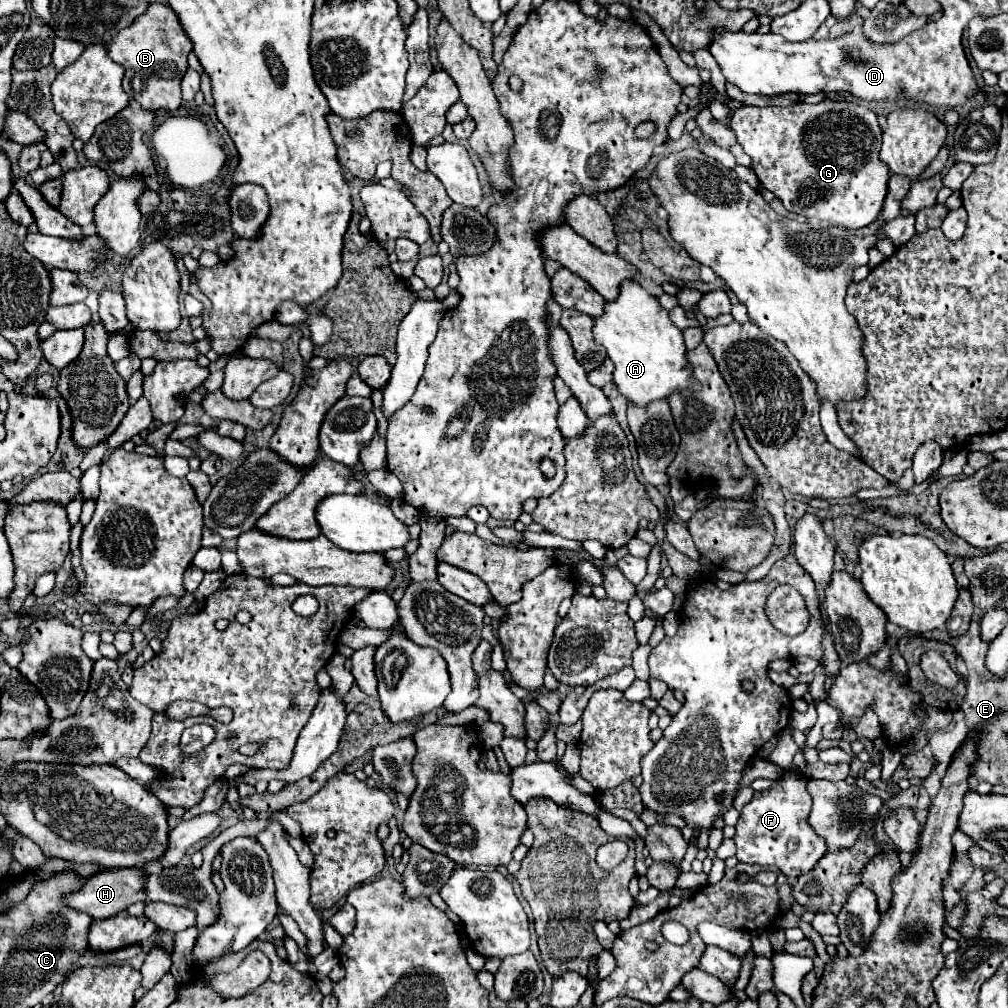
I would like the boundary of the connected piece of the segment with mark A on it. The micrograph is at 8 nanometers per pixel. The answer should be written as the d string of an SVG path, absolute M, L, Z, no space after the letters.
M625 279L619 287L619 299L617 301L607 301L603 307L603 315L593 319L593 339L605 347L609 359L615 365L613 381L617 389L621 391L623 397L637 405L649 405L655 399L669 397L677 389L691 387L691 373L683 371L687 367L687 357L685 357L685 343L683 343L683 331L679 331L673 321L669 319L669 313L661 307L657 297L653 297L647 289L641 287L639 281Z

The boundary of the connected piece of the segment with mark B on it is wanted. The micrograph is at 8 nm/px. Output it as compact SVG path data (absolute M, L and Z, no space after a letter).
M149 5L147 13L137 17L131 27L119 31L107 49L109 57L125 67L125 93L145 111L175 111L181 105L181 79L187 71L187 55L193 51L193 43L183 31L177 13L169 5Z

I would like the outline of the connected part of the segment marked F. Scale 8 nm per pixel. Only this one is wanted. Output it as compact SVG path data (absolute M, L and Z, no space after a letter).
M785 773L781 783L769 791L757 793L757 801L751 801L743 807L741 817L735 825L737 833L733 837L737 845L737 859L741 863L755 865L775 865L783 875L799 877L807 873L827 851L827 845L821 837L813 833L807 823L811 809L811 797L807 793L807 777L799 773Z

